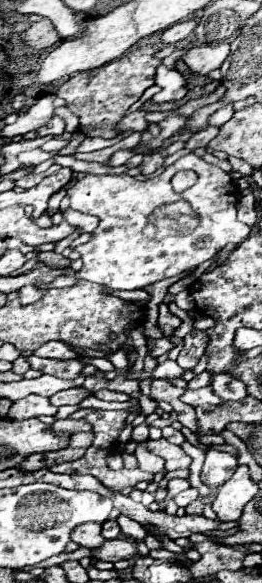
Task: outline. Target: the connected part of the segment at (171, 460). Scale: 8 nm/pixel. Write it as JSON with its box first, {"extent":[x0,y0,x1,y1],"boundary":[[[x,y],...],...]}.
{"extent":[148,439,192,471],"boundary":[[[148,439],[148,451],[152,451],[154,455],[160,455],[166,461],[166,471],[188,469],[192,463],[191,457],[188,457],[182,447],[176,447],[166,439],[158,439],[158,441]]]}

